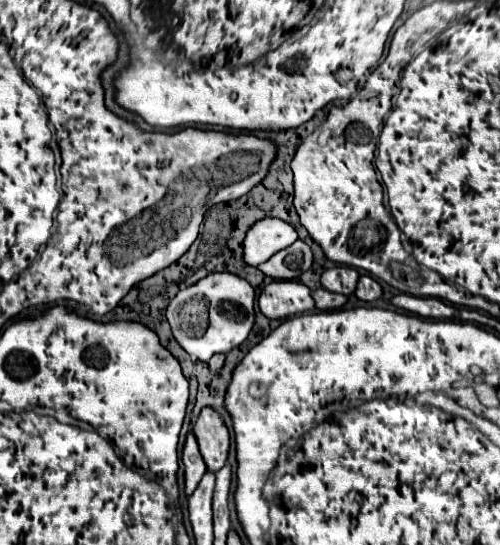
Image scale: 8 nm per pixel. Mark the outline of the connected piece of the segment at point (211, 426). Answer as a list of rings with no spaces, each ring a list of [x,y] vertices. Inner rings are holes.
[[[205,407],[193,425],[207,469],[219,471],[219,467],[227,463],[231,443],[231,435],[223,417],[213,407]]]

